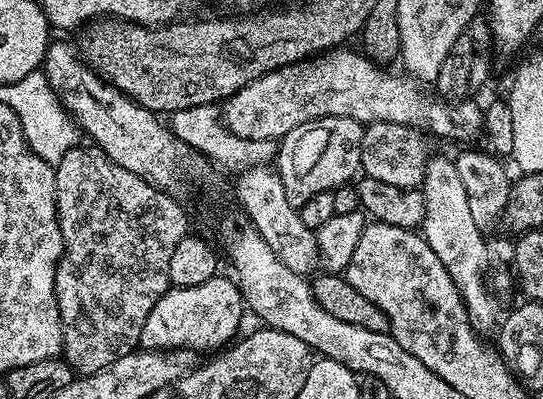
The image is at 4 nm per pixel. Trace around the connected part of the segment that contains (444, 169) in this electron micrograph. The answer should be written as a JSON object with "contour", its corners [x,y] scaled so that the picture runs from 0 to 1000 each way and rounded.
{"contour":[[[790,393],[783,411],[777,454],[781,479],[781,564],[777,584],[792,622],[799,627],[847,627],[847,617],[884,617],[893,599],[888,571],[873,561],[873,541],[866,541],[866,511],[858,501],[858,469],[843,441],[838,404],[827,396]]]}

